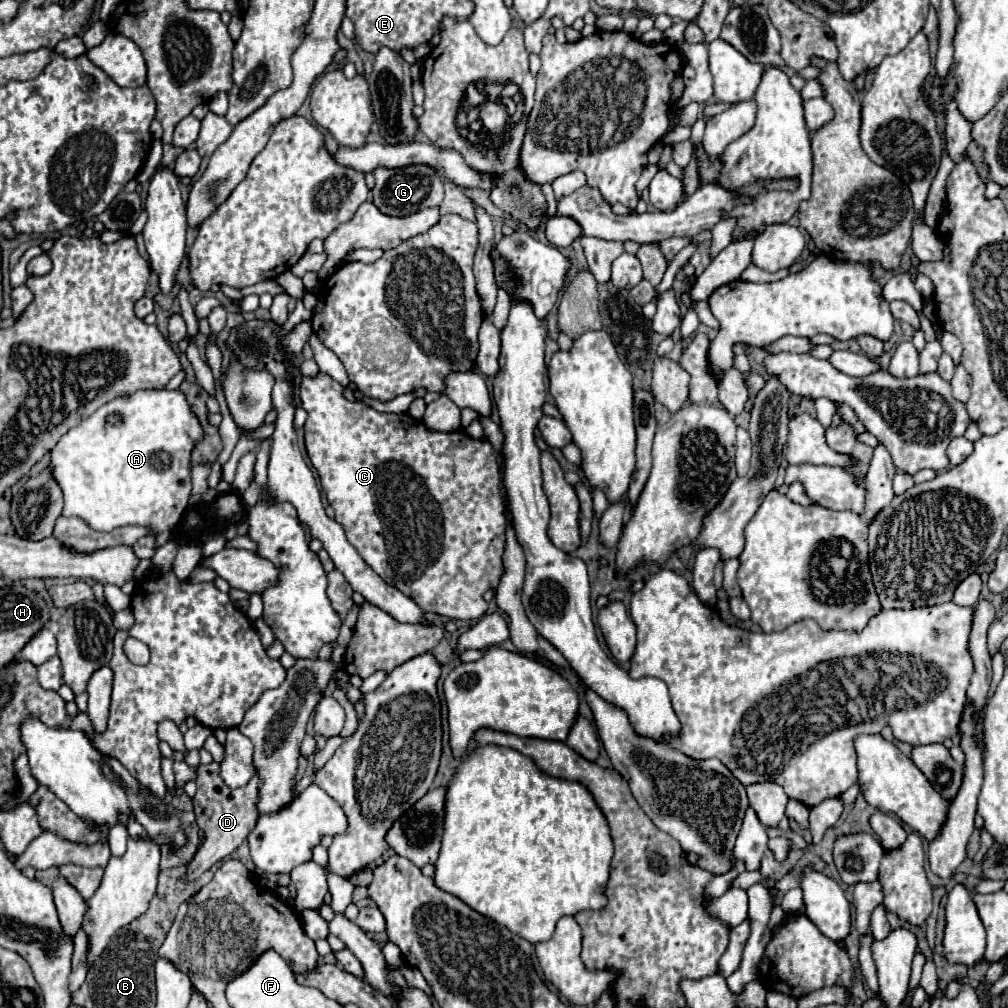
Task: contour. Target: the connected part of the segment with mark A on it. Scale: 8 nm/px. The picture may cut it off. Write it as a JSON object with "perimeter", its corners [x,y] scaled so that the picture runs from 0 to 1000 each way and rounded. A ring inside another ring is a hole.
{"perimeter":[[[178,387],[134,389],[102,401],[80,421],[70,425],[51,446],[49,464],[55,478],[63,486],[63,512],[76,512],[92,526],[100,528],[110,528],[118,522],[142,520],[156,530],[176,522],[186,506],[189,488],[188,450],[199,433],[199,421],[188,407],[186,397]]]}

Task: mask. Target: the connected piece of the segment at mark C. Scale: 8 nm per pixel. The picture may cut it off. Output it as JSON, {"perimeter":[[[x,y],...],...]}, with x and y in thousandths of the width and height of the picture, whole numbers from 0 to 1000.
{"perimeter":[[[316,369],[314,373],[301,373],[297,381],[297,395],[299,403],[305,409],[303,417],[303,442],[309,460],[316,468],[318,482],[322,486],[326,502],[332,506],[332,516],[340,522],[344,536],[352,542],[356,552],[380,573],[384,579],[398,585],[402,591],[412,595],[422,607],[430,607],[436,611],[443,611],[449,615],[471,615],[477,613],[483,607],[483,597],[479,595],[479,589],[483,585],[491,585],[495,581],[495,575],[501,567],[499,563],[499,546],[501,546],[501,500],[497,492],[497,464],[493,458],[493,448],[489,446],[485,437],[469,437],[463,433],[461,427],[451,429],[428,429],[418,419],[410,417],[406,411],[378,411],[370,407],[368,403],[352,397],[346,399],[340,393],[340,385],[336,379],[332,379],[328,373]]]}

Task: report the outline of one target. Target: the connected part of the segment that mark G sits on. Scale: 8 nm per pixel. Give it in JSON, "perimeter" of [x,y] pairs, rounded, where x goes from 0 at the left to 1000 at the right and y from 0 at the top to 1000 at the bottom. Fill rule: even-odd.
{"perimeter":[[[408,165],[396,167],[396,171],[388,171],[386,167],[374,167],[370,171],[374,183],[370,187],[370,202],[384,214],[406,214],[420,206],[436,204],[439,198],[439,175],[424,165]]]}

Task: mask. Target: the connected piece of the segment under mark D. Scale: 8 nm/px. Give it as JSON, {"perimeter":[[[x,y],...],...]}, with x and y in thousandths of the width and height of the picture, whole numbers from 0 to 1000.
{"perimeter":[[[215,756],[197,760],[195,788],[191,792],[191,806],[195,810],[197,821],[203,827],[203,833],[201,833],[199,841],[193,845],[191,853],[188,855],[188,863],[186,863],[188,873],[195,873],[203,863],[207,863],[211,857],[215,857],[223,849],[227,849],[233,841],[239,839],[239,835],[253,821],[253,817],[257,813],[257,806],[255,806],[257,780],[259,780],[259,772],[257,772],[257,768],[253,768],[243,782],[231,784],[231,782],[225,782],[225,778],[221,778]]]}

